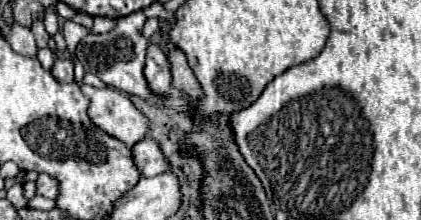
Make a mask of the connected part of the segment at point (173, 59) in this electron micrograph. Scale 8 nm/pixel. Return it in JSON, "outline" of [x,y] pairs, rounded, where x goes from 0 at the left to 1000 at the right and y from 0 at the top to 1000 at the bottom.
{"outline":[[[418,218],[418,227],[404,227],[394,255],[399,255],[404,318],[409,318],[409,391],[470,455],[480,436],[480,400],[475,400],[470,364],[461,355],[461,327],[451,318],[451,300],[442,282],[437,236]]]}

